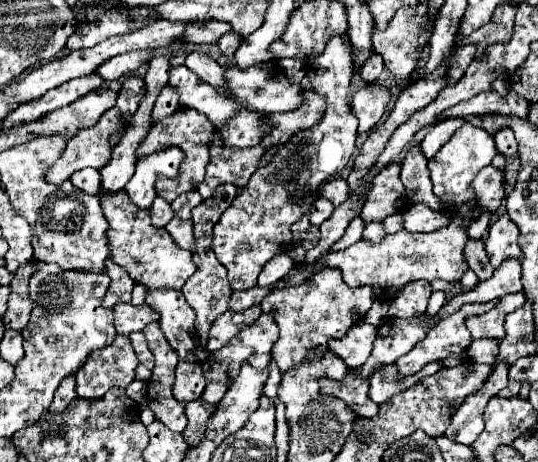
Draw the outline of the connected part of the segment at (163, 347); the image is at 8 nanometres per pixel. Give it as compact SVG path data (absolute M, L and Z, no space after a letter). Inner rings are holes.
M151 323L143 329L149 347L155 355L155 369L149 379L149 391L147 391L147 405L155 413L155 419L161 421L171 431L185 431L187 417L185 417L185 405L179 403L171 395L171 387L175 381L175 365L179 361L177 353L171 349L167 339L163 337L157 323Z

